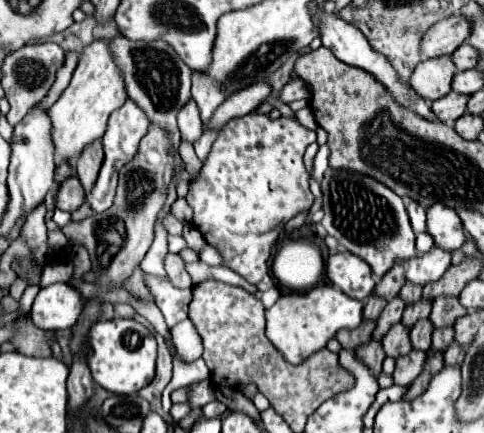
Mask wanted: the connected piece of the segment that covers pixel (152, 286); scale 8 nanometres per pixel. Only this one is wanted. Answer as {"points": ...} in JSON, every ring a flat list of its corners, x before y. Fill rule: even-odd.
{"points":[[147,275,147,287,155,297,157,307,161,309,165,323,169,327,187,319,187,305,191,303,191,289,175,289,171,281]]}

